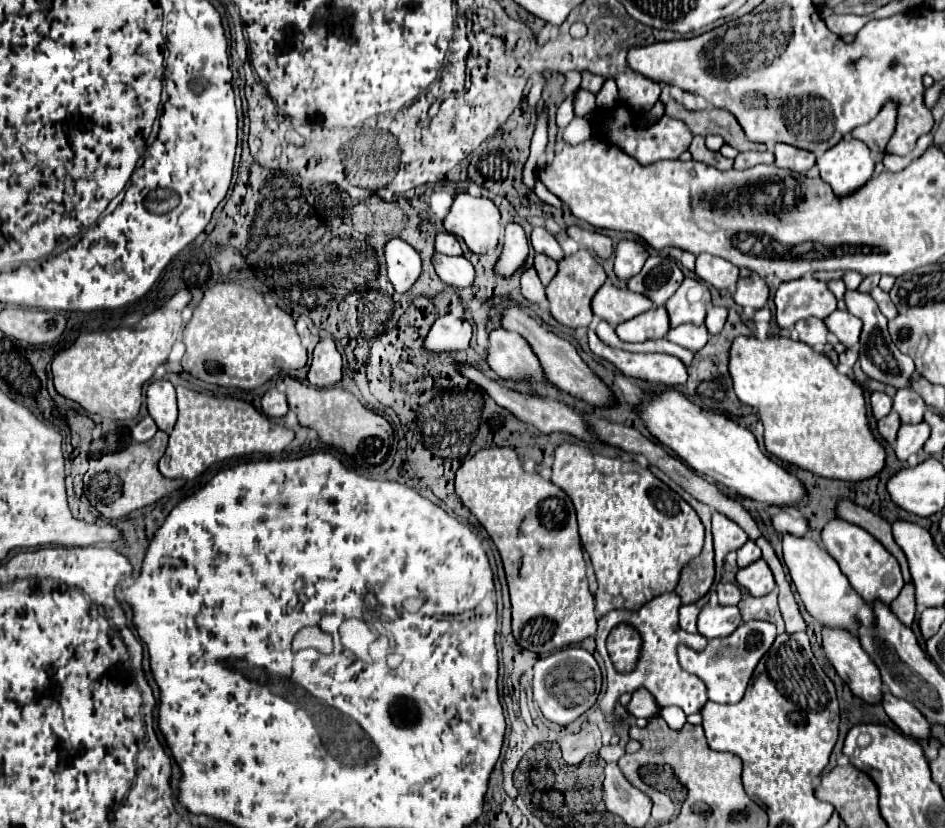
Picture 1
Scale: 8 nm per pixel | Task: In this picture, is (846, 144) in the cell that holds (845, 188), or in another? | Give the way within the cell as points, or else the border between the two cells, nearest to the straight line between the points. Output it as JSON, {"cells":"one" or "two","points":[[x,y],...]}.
{"cells":"one","points":[[853,166]]}

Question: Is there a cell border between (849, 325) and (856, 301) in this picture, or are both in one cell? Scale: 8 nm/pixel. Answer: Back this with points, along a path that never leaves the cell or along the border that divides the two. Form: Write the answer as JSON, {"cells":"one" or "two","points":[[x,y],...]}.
{"cells":"two","points":[[847,311],[849,311],[853,316],[859,318],[859,320],[861,320],[861,322],[863,323],[859,347],[857,348],[857,350]]}

